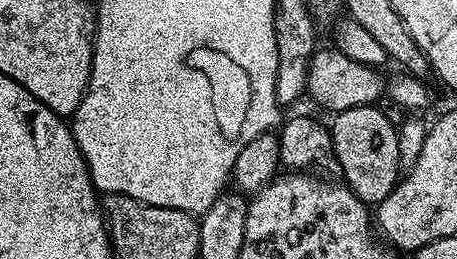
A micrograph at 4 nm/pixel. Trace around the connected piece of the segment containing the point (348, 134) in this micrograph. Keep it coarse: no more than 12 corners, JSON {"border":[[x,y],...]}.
{"border":[[381,107],[330,124],[347,187],[368,206],[400,179],[397,127]]}

